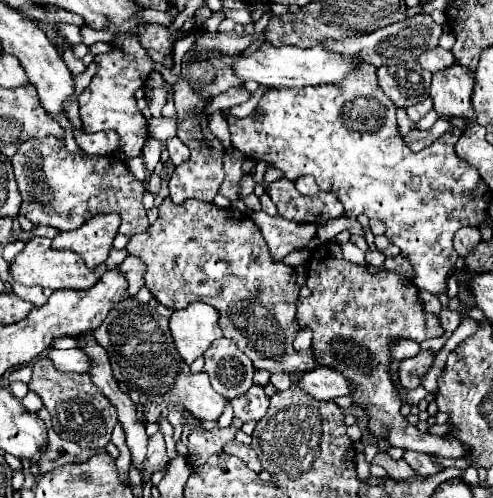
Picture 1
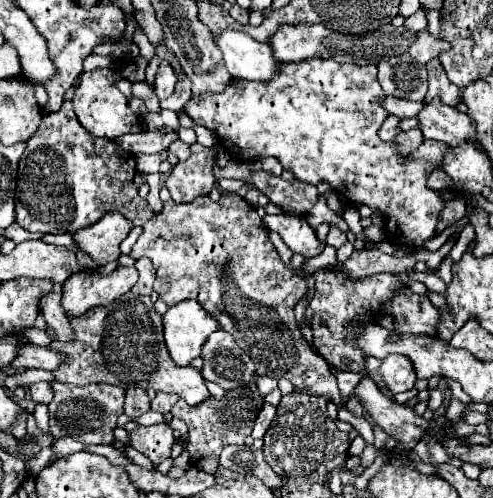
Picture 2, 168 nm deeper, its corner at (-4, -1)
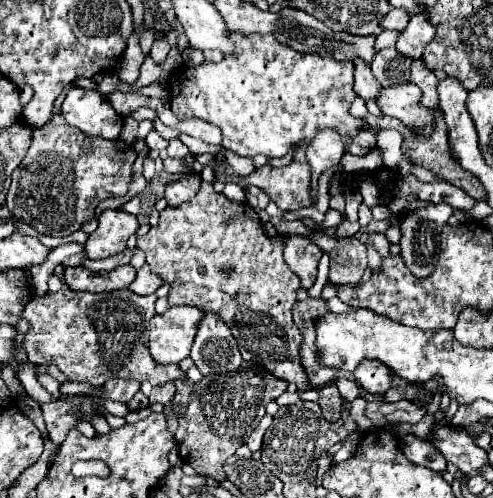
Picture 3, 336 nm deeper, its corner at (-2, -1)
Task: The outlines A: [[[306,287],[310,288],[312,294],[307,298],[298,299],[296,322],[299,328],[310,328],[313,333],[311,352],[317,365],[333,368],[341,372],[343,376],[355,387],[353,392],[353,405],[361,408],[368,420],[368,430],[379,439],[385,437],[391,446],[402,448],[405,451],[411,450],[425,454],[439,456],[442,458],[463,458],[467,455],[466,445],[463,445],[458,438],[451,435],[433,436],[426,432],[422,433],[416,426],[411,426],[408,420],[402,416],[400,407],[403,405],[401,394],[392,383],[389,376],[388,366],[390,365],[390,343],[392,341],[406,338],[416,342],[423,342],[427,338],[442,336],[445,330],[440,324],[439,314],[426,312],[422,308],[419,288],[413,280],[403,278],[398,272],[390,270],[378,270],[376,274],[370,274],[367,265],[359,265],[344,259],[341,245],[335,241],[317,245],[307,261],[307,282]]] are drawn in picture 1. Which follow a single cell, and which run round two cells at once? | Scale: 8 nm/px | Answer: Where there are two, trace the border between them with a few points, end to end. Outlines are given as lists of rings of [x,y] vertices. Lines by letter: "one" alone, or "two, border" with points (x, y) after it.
A: one

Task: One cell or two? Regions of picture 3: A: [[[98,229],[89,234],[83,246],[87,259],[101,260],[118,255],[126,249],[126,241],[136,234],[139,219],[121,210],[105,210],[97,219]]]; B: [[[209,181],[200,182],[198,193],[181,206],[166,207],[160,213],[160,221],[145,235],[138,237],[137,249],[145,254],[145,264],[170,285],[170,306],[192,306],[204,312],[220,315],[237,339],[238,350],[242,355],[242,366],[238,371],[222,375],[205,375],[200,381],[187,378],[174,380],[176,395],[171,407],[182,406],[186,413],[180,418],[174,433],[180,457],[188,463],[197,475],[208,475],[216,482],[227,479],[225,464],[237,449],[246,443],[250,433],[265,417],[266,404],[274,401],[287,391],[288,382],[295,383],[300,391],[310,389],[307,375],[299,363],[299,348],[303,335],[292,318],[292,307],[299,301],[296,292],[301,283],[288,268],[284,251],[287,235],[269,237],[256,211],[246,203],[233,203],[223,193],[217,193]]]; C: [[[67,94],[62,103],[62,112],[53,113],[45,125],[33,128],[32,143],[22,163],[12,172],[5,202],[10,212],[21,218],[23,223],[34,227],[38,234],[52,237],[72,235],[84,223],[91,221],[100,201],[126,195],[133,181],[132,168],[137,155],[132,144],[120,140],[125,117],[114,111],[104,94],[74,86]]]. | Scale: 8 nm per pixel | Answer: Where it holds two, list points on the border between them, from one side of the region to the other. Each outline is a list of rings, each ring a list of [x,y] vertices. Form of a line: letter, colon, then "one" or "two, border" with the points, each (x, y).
A: one
B: two, border (243, 361), (259, 363), (271, 374), (283, 378), (287, 382)
C: two, border (61, 113), (62, 117), (71, 126), (75, 126), (89, 136), (118, 139)

